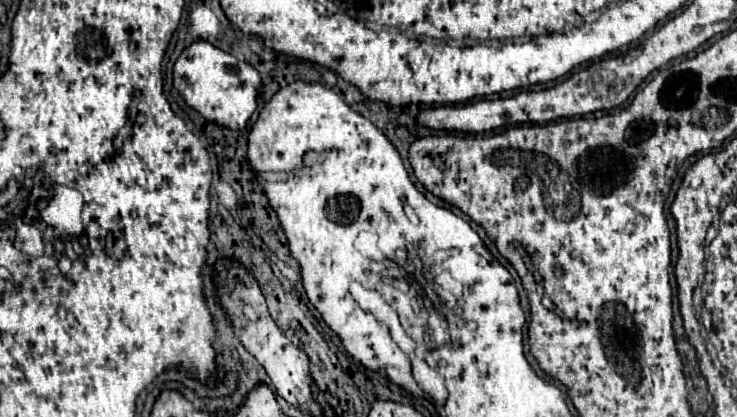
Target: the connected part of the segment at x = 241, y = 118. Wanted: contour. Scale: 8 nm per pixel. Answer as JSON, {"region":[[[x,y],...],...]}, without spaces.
{"region":[[[201,40],[185,48],[177,58],[173,66],[173,86],[183,94],[185,102],[205,120],[227,126],[231,130],[243,130],[257,110],[261,76],[251,64],[241,62],[235,56]]]}

